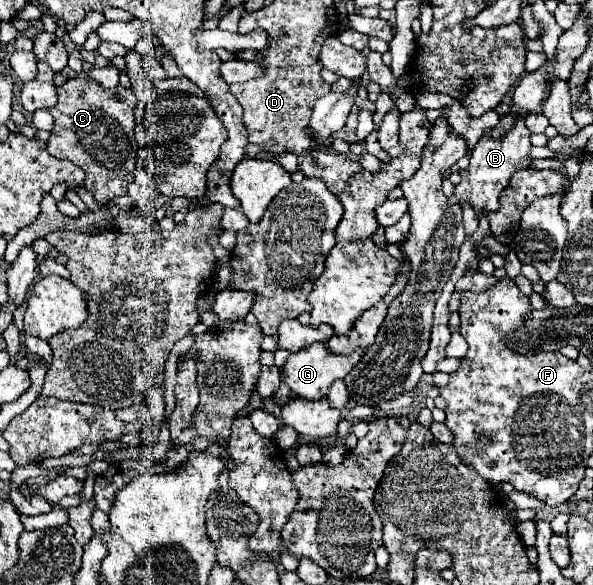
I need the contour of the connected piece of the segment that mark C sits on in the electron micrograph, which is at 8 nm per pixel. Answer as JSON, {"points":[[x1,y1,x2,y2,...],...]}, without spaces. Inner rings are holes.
{"points":[[81,76,69,78,57,88,57,94,57,106,49,108,55,118,55,128,47,140,49,154,77,164,87,174,85,188,97,198,99,204,109,204,111,200,125,196,127,186,133,182,135,170,137,142,133,138,133,108,137,98,123,86,103,90,97,82]]}

